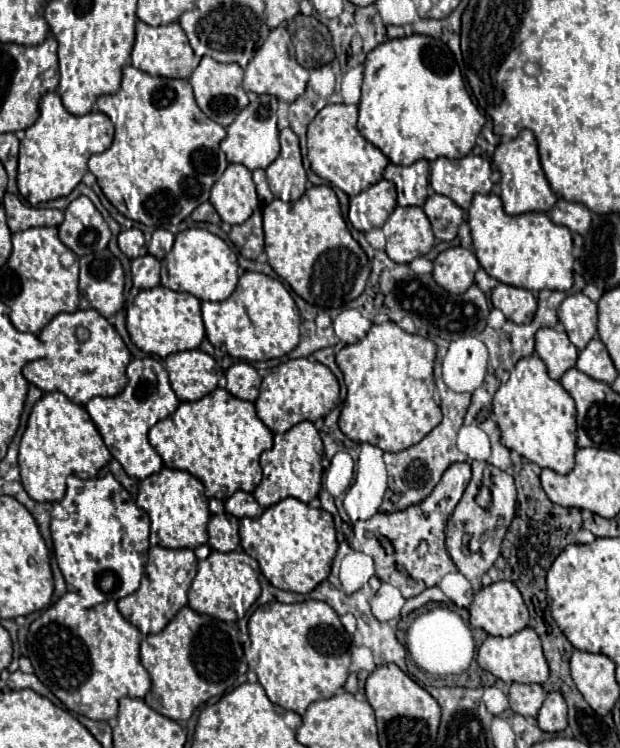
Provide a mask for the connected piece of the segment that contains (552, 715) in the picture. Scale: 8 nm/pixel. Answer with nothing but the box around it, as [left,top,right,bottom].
[536,692,566,732]

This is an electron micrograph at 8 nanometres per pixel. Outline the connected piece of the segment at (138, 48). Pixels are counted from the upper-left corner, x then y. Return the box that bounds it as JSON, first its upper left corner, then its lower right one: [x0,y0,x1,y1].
[132,22,200,78]

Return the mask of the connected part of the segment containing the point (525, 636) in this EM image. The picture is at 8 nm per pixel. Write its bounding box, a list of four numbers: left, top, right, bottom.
[476,628,548,684]

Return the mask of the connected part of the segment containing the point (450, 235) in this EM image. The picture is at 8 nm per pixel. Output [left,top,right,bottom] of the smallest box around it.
[422,194,464,242]

